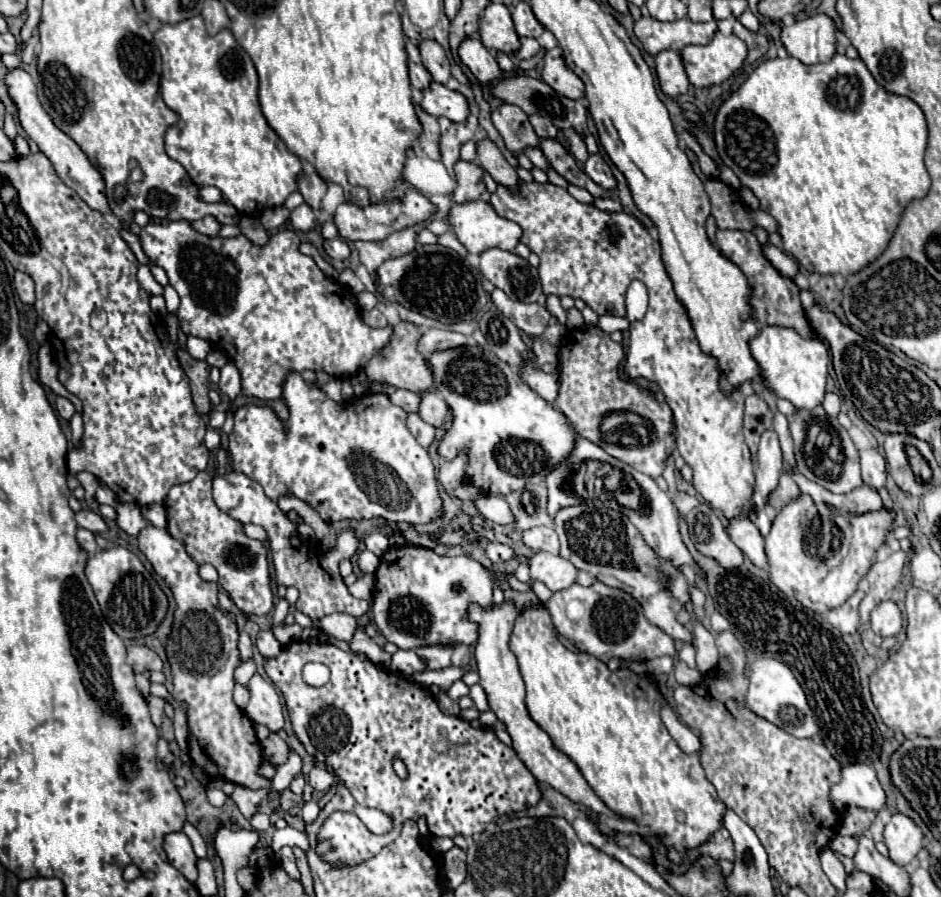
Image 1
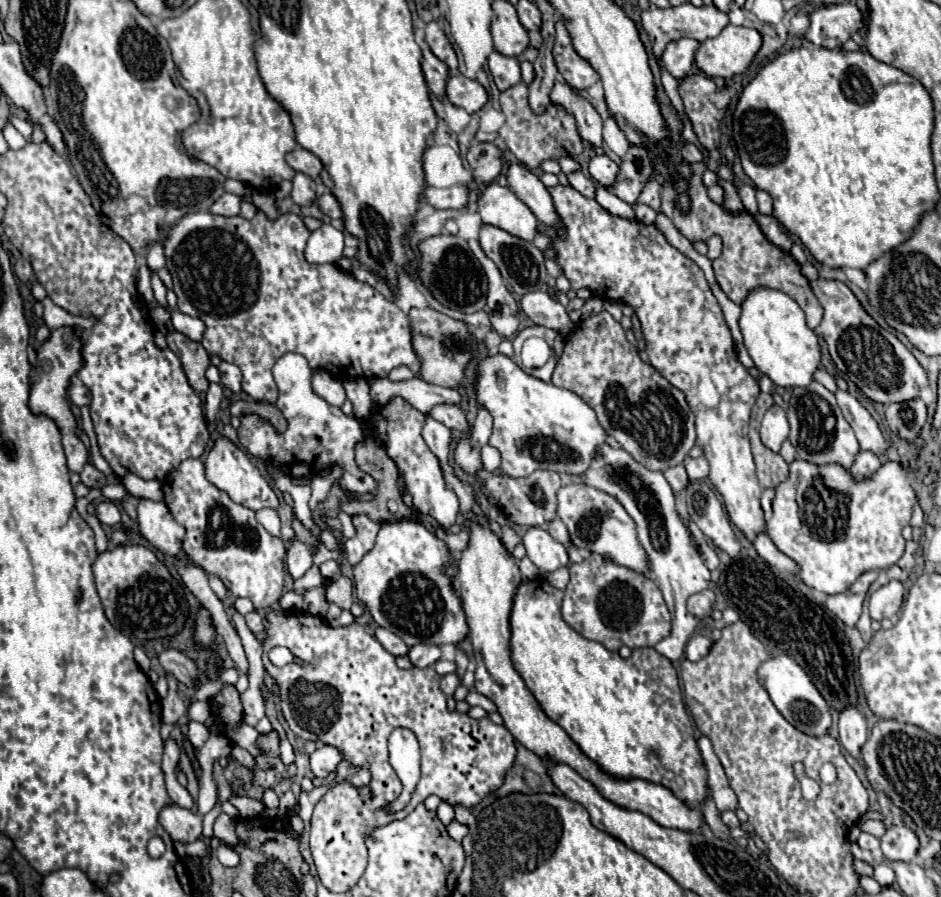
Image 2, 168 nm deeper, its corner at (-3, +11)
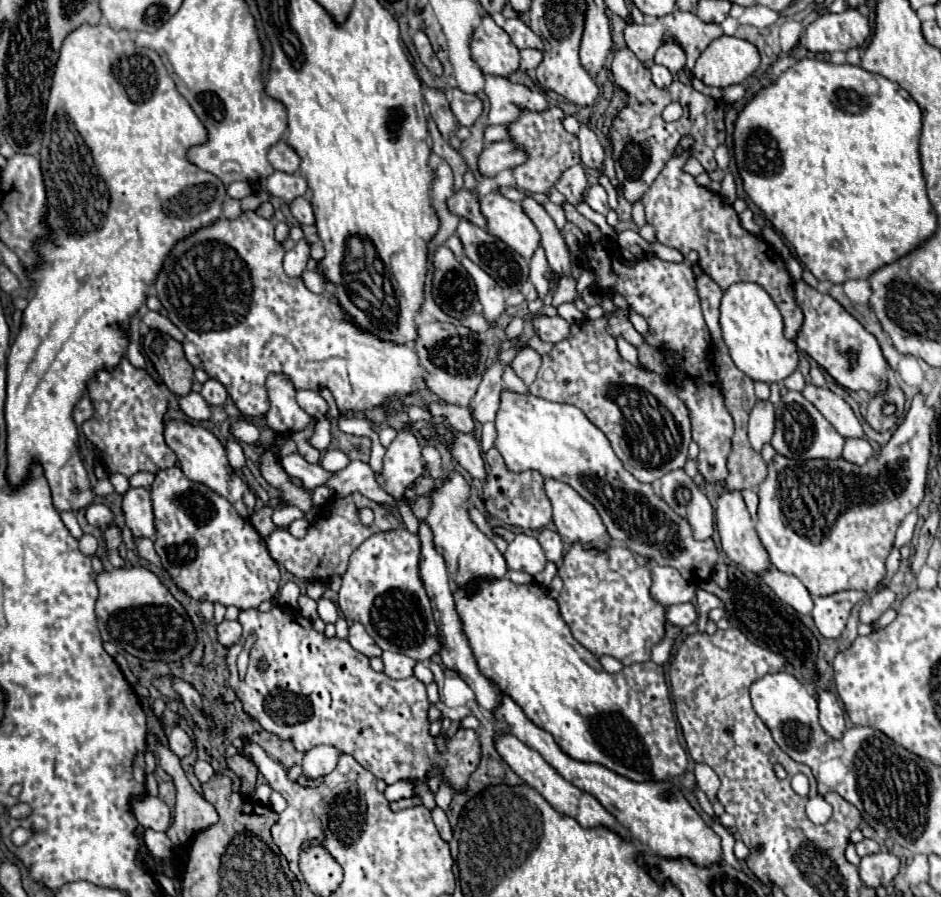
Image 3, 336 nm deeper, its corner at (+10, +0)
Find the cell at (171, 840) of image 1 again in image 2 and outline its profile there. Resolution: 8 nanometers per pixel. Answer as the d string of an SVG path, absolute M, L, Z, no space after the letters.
M170 804L160 812L160 824L174 842L182 844L190 844L202 834L202 818L176 804Z

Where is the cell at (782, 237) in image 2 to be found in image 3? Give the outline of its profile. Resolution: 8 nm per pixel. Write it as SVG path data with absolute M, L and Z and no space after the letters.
M745 209L739 217L741 217L741 225L743 225L747 231L751 231L753 235L761 235L759 225L753 221L753 211L751 211L751 209Z

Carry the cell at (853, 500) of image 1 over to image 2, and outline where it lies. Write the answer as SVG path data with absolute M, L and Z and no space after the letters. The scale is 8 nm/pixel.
M860 452L860 454L856 456L856 462L852 464L850 472L852 472L852 478L854 478L856 482L860 482L860 480L872 478L872 474L874 474L880 466L882 466L882 462L880 462L878 456L872 456L872 452Z

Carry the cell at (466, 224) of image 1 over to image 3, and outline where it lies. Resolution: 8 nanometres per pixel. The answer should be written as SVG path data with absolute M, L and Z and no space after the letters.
M499 193L485 195L481 199L481 211L489 221L489 231L503 239L513 251L523 255L527 261L539 247L539 231L523 207Z

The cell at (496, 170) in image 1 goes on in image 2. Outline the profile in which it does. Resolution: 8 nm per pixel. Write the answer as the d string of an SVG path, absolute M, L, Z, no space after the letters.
M514 162L508 164L506 178L508 178L508 188L534 212L534 216L540 222L548 226L560 226L552 198L546 186L538 180L538 176L532 174L532 170L528 170L520 162Z

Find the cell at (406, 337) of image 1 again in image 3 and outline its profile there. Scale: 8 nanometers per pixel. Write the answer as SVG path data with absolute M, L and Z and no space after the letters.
M425 323L419 325L419 339L415 343L417 355L427 367L427 387L437 393L443 401L459 407L469 407L469 401L475 397L477 387L481 383L485 363L489 357L487 345L479 339L479 335L465 325L453 325L453 323Z

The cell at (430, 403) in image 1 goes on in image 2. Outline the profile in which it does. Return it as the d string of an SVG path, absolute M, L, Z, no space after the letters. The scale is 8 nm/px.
M438 404L430 410L430 416L442 424L446 424L448 428L456 428L456 430L468 430L468 422L464 412L454 406L454 404Z

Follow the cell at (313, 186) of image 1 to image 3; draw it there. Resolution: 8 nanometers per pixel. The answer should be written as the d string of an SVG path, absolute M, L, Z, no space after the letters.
M283 139L269 149L269 161L271 161L273 169L285 171L285 173L297 173L299 171L299 163L301 163L301 159L295 153L295 149L289 147Z

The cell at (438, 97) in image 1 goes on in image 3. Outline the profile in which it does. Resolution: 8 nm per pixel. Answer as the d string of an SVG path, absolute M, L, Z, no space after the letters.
M453 89L451 111L455 113L455 117L459 119L459 123L463 127L471 127L483 111L483 103L477 95L469 95L469 93L463 93L459 89Z

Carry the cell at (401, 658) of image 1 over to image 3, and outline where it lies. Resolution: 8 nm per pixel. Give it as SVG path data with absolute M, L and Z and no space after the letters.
M353 623L349 627L349 643L355 651L367 655L367 657L379 657L383 651L379 649L379 645L367 635L365 627L361 623Z

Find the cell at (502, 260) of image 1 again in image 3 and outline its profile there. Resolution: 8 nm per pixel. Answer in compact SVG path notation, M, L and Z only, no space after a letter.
M461 219L459 227L457 227L457 233L459 233L459 239L461 239L463 247L465 247L467 257L473 263L477 263L483 271L487 271L505 289L505 293L515 293L515 291L519 291L523 287L523 283L529 277L529 265L527 265L527 261L519 253L509 249L499 237L491 235L489 231L477 227L475 223L471 223L467 219Z

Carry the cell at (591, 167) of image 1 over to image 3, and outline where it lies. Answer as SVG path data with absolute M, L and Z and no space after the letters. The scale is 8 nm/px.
M601 185L589 187L587 193L585 193L585 201L587 201L587 205L589 205L593 211L597 211L597 213L601 213L601 215L607 215L607 213L609 213L607 193L605 193L605 189L603 189Z

